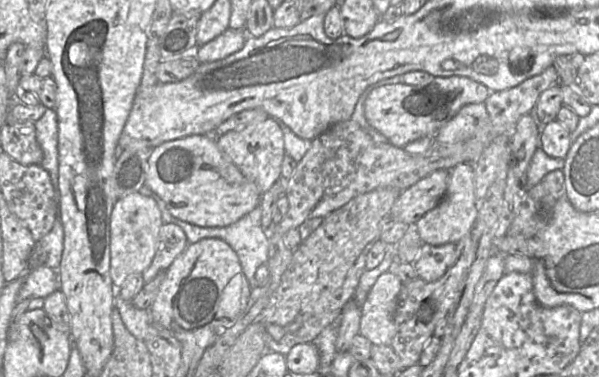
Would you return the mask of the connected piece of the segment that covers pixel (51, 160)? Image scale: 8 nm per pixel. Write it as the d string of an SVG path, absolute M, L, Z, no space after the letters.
M47 108L42 117L35 122L38 142L43 151L40 165L50 174L53 184L57 188L58 163L58 121L54 109Z

